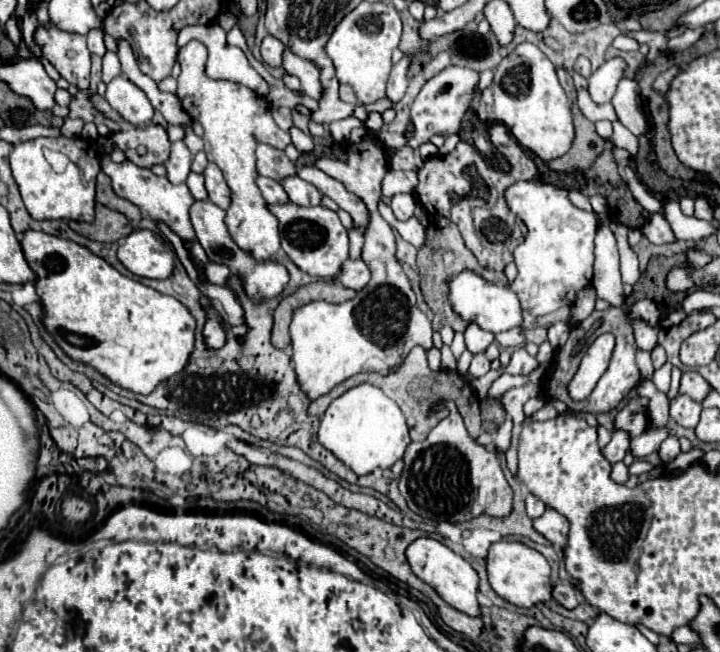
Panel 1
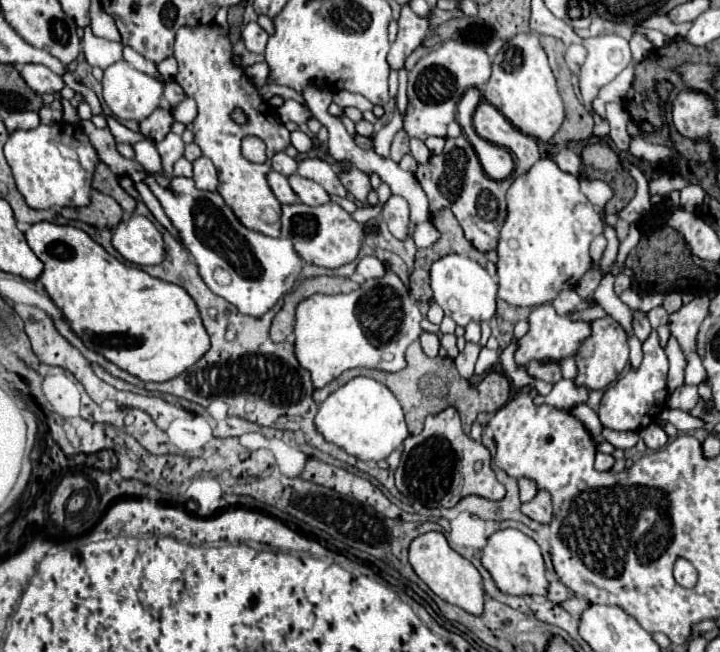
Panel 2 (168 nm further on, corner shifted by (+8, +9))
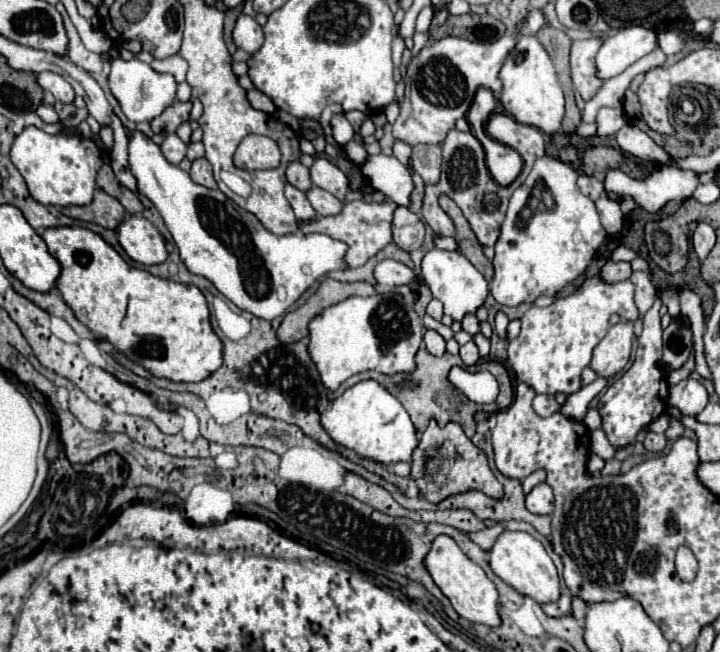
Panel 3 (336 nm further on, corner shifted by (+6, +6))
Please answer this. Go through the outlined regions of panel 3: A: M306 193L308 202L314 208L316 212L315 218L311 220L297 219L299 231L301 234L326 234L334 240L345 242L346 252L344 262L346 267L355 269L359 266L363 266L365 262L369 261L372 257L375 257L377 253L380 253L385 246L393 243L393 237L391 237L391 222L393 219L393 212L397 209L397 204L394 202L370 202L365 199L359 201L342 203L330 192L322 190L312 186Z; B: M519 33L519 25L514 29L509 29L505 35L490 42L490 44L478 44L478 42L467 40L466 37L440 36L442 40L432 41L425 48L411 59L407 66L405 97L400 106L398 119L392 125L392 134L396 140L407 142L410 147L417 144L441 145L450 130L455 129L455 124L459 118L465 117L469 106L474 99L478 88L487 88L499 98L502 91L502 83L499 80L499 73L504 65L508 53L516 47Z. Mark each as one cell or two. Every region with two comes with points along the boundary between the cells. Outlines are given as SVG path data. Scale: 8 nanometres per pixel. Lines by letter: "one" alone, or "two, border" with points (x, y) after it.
A: two, border (343, 203), (339, 211), (333, 215), (316, 215)
B: one

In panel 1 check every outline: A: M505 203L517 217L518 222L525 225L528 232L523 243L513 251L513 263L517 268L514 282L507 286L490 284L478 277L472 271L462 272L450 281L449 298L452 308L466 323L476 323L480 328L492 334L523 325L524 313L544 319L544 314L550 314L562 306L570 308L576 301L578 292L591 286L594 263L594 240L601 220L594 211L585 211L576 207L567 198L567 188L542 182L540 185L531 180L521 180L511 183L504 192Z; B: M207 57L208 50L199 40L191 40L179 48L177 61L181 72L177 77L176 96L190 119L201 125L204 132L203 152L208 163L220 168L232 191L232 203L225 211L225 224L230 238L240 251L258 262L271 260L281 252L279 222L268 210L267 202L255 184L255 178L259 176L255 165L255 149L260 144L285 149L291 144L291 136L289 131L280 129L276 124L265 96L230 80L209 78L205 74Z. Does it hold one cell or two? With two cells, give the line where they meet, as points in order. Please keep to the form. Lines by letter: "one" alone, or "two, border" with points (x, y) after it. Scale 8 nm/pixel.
A: two, border (509, 285), (508, 287), (517, 296), (525, 312)
B: one

